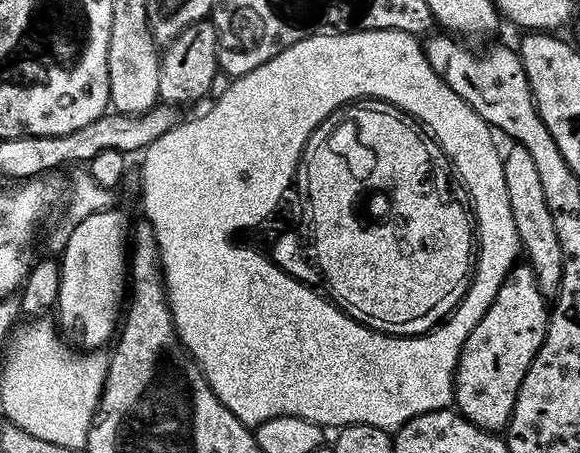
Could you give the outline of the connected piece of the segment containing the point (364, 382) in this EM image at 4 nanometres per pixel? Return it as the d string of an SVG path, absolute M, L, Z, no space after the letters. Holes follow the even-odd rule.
M376 30L375 32L340 32L333 36L313 36L288 46L283 52L276 54L276 58L264 62L264 66L231 79L229 83L230 85L223 90L222 97L203 116L198 116L195 120L183 119L175 124L172 130L168 130L168 134L156 138L156 142L148 145L141 157L141 159L143 158L142 208L146 211L143 212L145 219L150 221L156 234L156 242L162 259L162 279L166 282L166 300L170 304L174 329L178 331L178 338L182 341L186 351L200 366L204 378L210 383L210 389L218 395L220 402L224 406L228 406L228 410L232 410L232 414L236 414L236 418L240 418L240 422L247 426L263 424L268 422L268 418L295 416L296 418L308 418L308 422L316 422L327 429L331 428L331 430L344 428L347 424L367 424L393 433L400 426L404 426L404 422L408 422L420 414L428 414L432 410L451 407L454 398L454 371L458 365L464 342L468 342L468 334L472 334L472 330L476 330L480 318L484 318L484 314L488 314L488 306L492 306L492 302L496 302L496 293L499 292L500 286L504 286L504 278L520 260L516 222L512 222L512 205L508 203L508 190L504 187L503 153L500 148L498 152L497 146L494 145L495 133L490 125L484 122L484 118L480 118L480 114L476 114L476 110L472 110L472 106L468 106L468 102L464 102L464 98L460 98L460 94L456 94L456 90L452 90L452 86L448 86L439 78L436 70L432 70L432 66L428 62L423 45L406 32ZM354 96L386 96L387 102L390 103L387 105L402 104L401 111L403 113L409 114L419 125L425 126L428 132L428 127L430 127L429 135L441 144L442 152L450 161L453 175L460 181L461 187L468 197L469 207L472 209L472 220L476 225L476 259L472 265L470 286L448 319L439 324L437 328L423 332L420 336L388 336L384 332L376 332L359 322L353 315L347 314L345 316L342 313L345 311L337 303L331 302L325 295L322 297L318 290L315 290L311 285L302 283L283 272L270 258L265 255L262 257L260 253L253 252L250 248L241 248L240 245L230 241L234 232L240 231L241 228L254 228L261 220L266 220L273 214L274 207L281 202L282 195L286 192L286 187L289 189L295 179L298 160L301 158L306 143L310 140L310 135L330 115L347 103L346 97L352 98Z

